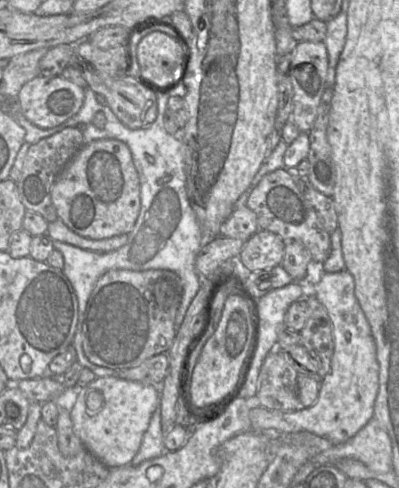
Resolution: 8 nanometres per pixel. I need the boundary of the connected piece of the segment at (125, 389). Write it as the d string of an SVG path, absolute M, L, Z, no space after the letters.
M114 375L96 377L81 387L70 416L74 431L84 448L112 469L130 464L159 404L159 386L125 380Z

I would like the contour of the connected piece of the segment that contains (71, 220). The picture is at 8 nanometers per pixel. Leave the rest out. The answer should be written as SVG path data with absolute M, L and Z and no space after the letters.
M117 139L85 144L57 176L51 199L57 216L76 234L94 240L128 234L140 213L140 181L128 146Z

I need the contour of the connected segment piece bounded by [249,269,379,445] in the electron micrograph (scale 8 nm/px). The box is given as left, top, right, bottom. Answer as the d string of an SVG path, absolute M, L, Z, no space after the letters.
M347 270L340 272L313 271L313 276L306 281L308 291L313 293L324 305L332 322L334 352L330 371L320 380L320 389L316 402L307 408L296 411L271 410L255 405L249 412L252 430L265 433L283 434L308 431L331 441L333 445L341 444L355 436L373 417L374 404L379 389L379 363L376 344L370 324L355 296L355 282Z

